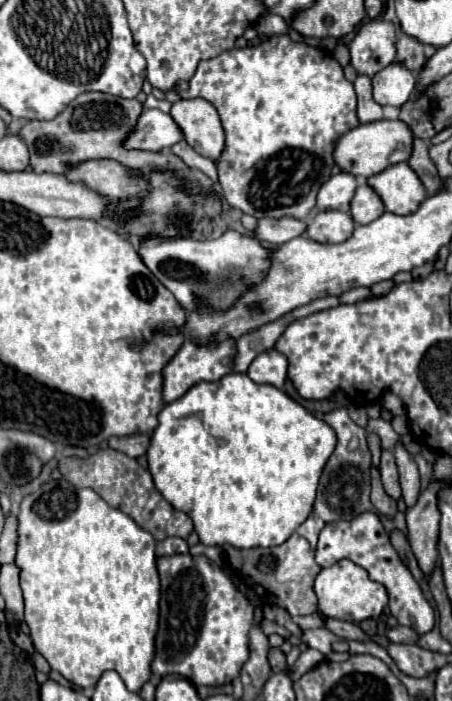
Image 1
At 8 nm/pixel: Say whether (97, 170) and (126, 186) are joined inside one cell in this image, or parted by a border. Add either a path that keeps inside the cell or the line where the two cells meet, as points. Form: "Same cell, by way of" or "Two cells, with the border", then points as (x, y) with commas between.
Same cell, by way of (112, 177)

